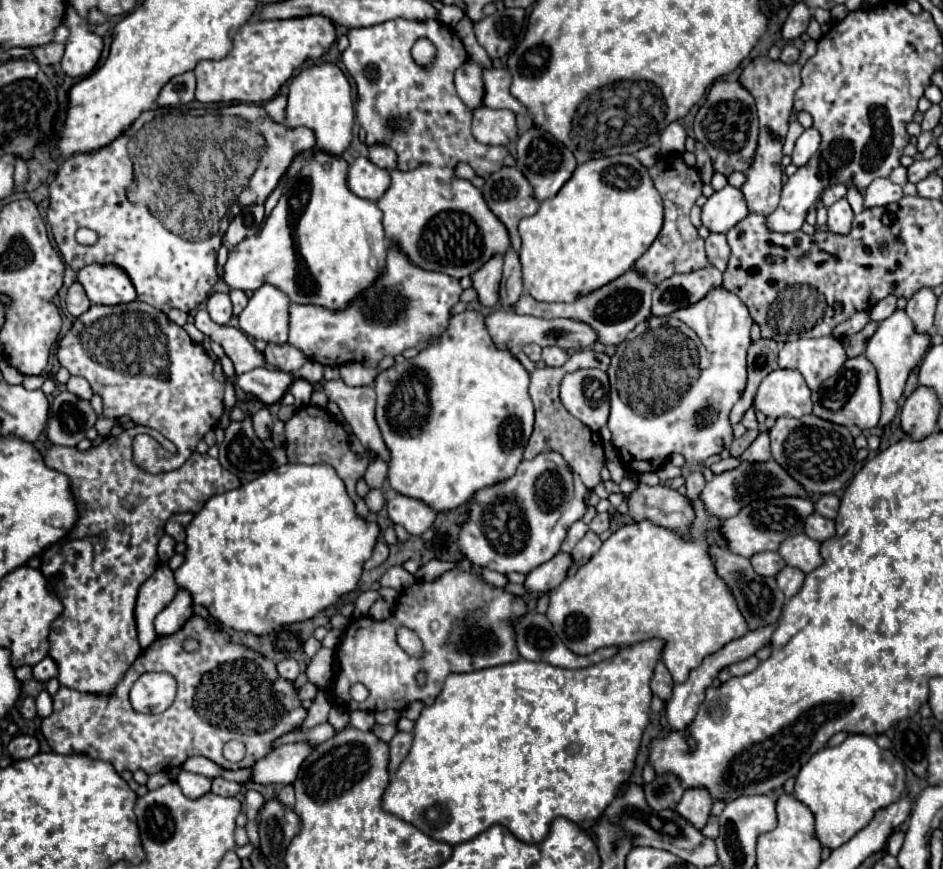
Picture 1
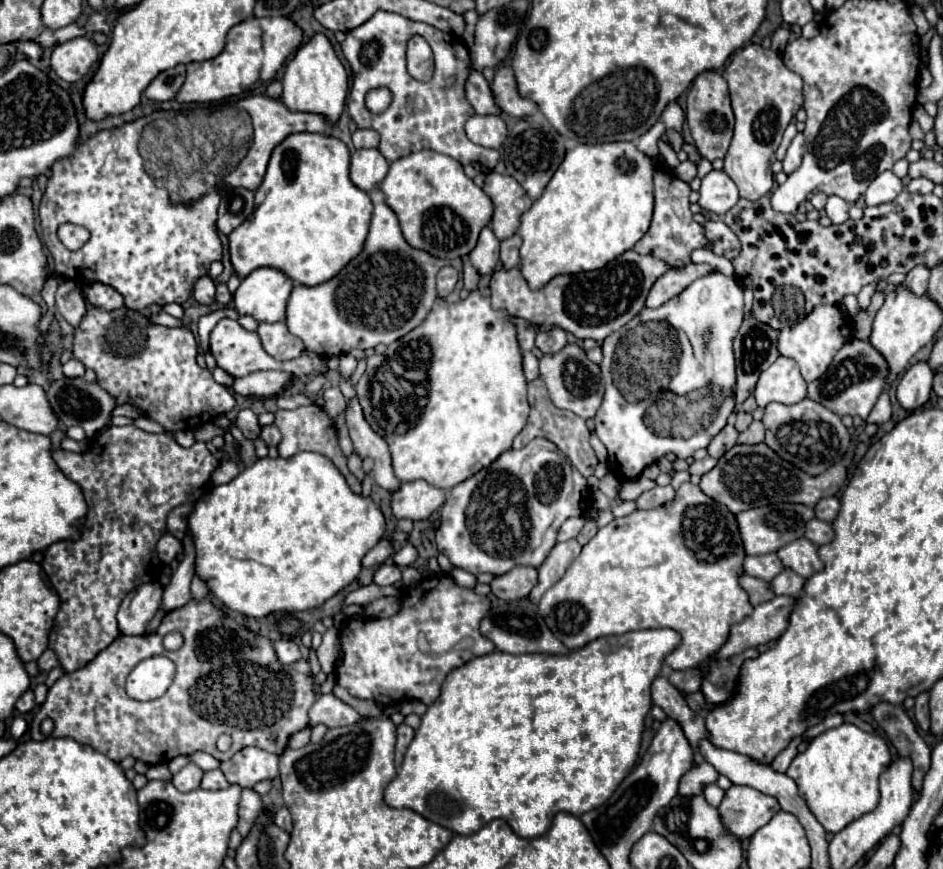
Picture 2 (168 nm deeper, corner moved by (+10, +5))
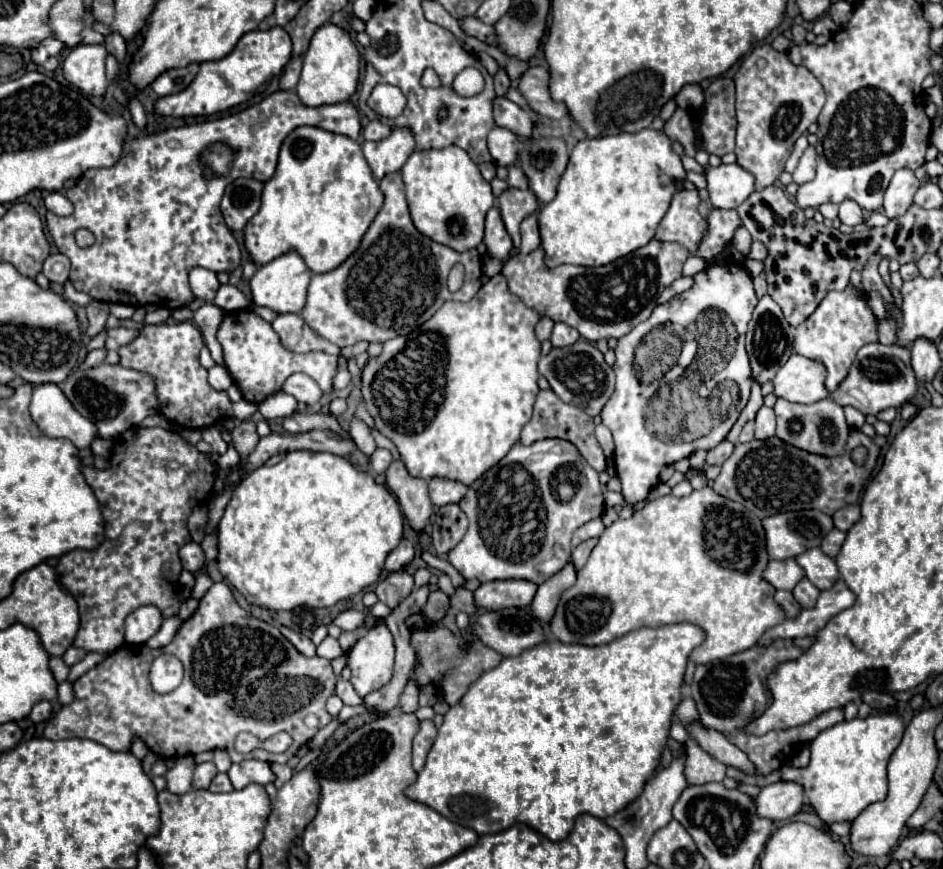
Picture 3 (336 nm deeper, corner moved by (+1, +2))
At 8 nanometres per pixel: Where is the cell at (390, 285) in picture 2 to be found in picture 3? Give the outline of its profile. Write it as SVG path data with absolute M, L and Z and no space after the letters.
M401 172L387 174L381 180L385 204L365 232L359 248L335 270L315 274L309 284L307 304L301 312L305 322L339 348L361 340L383 344L389 338L409 334L429 320L435 310L455 296L447 288L447 274L453 264L469 264L469 282L461 288L461 300L471 300L483 284L479 252L455 252L449 246L423 236L411 222L405 184Z

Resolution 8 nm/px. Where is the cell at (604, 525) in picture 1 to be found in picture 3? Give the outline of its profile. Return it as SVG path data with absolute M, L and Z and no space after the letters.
M591 538L591 540L581 542L581 544L573 550L573 554L571 554L571 564L575 566L575 570L581 570L581 568L583 568L583 564L587 562L587 558L589 558L589 554L591 554L591 550L593 550L595 544L597 544L597 540Z

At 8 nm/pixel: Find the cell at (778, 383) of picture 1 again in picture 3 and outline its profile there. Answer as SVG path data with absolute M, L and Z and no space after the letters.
M793 354L787 364L777 372L773 380L773 392L775 396L785 398L789 402L813 404L829 396L825 388L825 376L827 370L821 362Z

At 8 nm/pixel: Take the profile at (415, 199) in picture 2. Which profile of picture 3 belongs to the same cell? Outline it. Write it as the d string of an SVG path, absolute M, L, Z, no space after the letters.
M459 146L441 150L417 150L401 168L405 194L415 228L431 240L457 252L475 248L483 240L483 222L487 210L495 204L489 182L481 176L477 164Z

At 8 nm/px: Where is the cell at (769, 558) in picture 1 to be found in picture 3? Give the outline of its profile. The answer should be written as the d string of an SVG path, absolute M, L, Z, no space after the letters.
M771 560L763 578L771 582L777 590L793 590L799 580L805 578L805 570L793 560Z

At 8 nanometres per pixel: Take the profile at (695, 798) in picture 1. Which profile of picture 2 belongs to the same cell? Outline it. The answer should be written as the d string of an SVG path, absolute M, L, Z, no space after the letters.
M696 759L696 765L682 775L680 779L680 795L682 797L694 797L694 795L702 795L704 787L710 783L716 783L718 779L718 771L706 763L704 759Z

